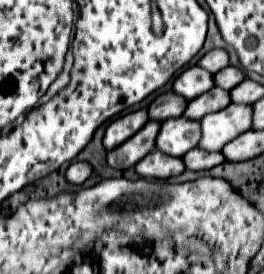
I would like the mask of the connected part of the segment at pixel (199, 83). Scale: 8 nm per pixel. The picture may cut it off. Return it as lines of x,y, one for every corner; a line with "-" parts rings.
191,66
185,72
181,72
175,82
173,82
173,92
183,96
185,100
193,100
199,94
211,90
213,84
213,74
209,74
207,70
199,68
199,66

